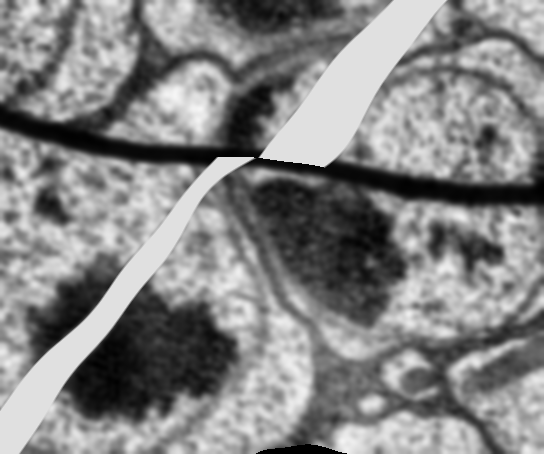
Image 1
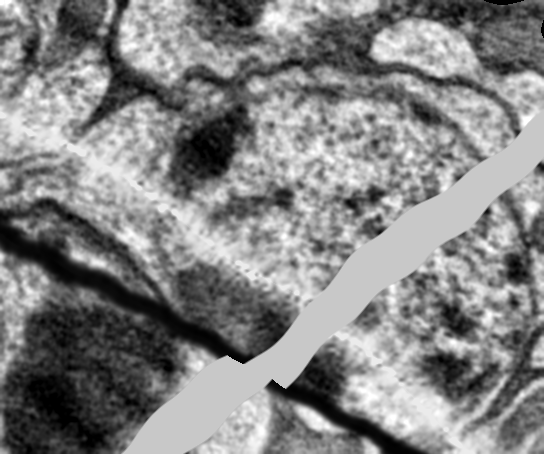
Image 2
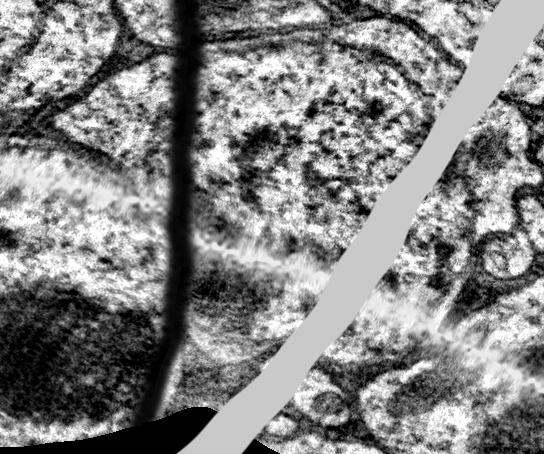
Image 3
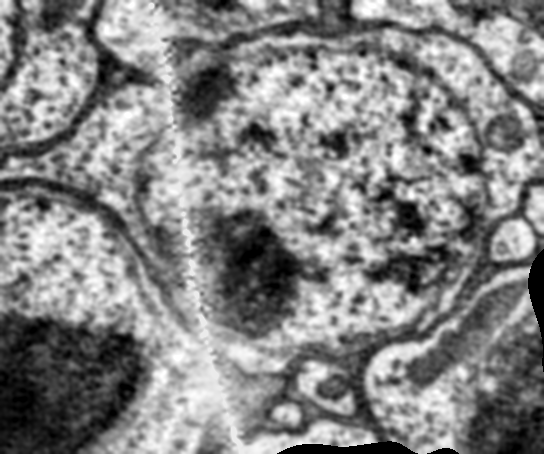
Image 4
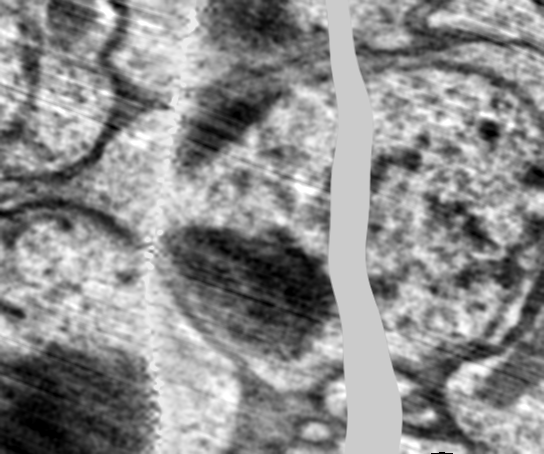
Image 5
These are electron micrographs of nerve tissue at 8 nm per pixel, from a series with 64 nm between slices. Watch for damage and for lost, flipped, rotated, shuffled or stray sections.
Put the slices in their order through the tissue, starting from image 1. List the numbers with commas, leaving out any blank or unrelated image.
1, 3, 5, 4, 2

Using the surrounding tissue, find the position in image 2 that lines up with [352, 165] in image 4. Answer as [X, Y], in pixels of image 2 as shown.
[367, 221]

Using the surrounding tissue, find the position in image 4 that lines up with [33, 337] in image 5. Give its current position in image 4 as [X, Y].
[20, 312]

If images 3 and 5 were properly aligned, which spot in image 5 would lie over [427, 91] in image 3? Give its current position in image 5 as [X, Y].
[539, 109]

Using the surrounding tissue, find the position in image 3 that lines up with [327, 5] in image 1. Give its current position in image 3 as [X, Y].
[235, 7]

